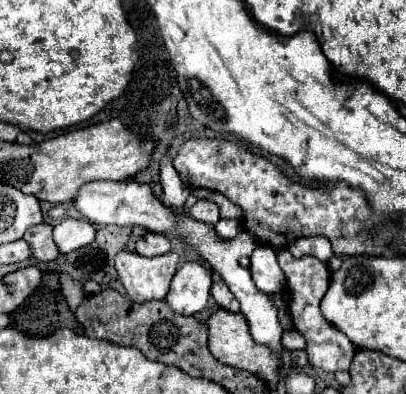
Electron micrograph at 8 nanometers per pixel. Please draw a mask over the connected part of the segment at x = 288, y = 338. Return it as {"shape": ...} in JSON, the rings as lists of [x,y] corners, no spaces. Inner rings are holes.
{"shape":[[[292,329],[292,331],[286,331],[282,335],[282,345],[286,349],[290,349],[290,351],[296,351],[296,349],[304,349],[306,347],[306,341],[304,341],[304,337],[298,331]]]}

